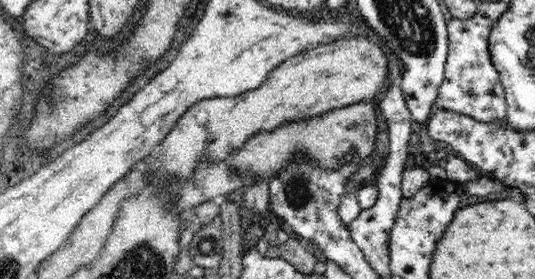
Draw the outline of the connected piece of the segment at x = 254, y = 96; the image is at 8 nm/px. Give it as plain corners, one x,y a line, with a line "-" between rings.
367,38
334,40
317,49
307,49
275,67
262,86
253,91
232,98
202,99
192,104
157,145
157,151
149,159
150,167
187,176
201,156
225,157
232,148
241,148
253,134
271,132
283,124
303,121
359,101
373,101
373,97
385,93
389,83
387,75
387,55

